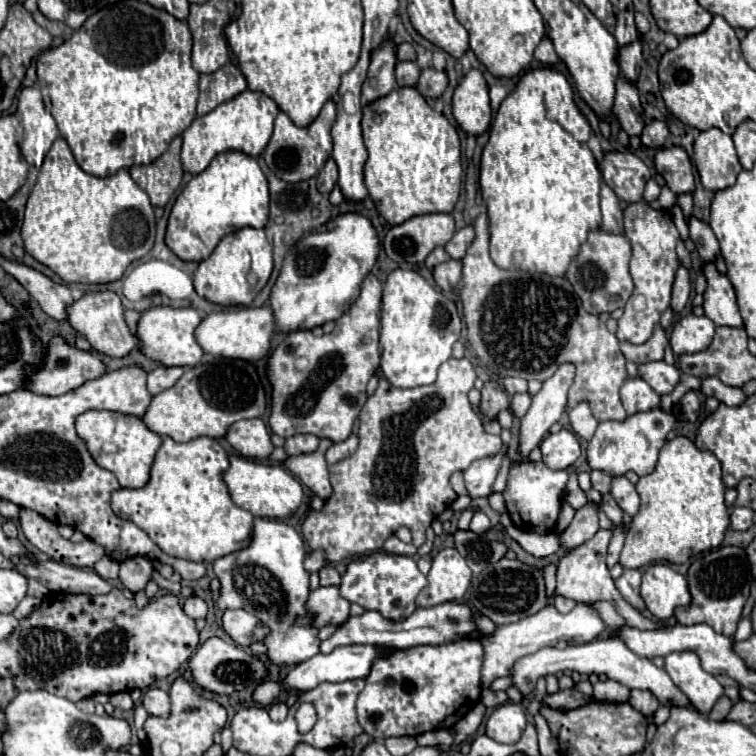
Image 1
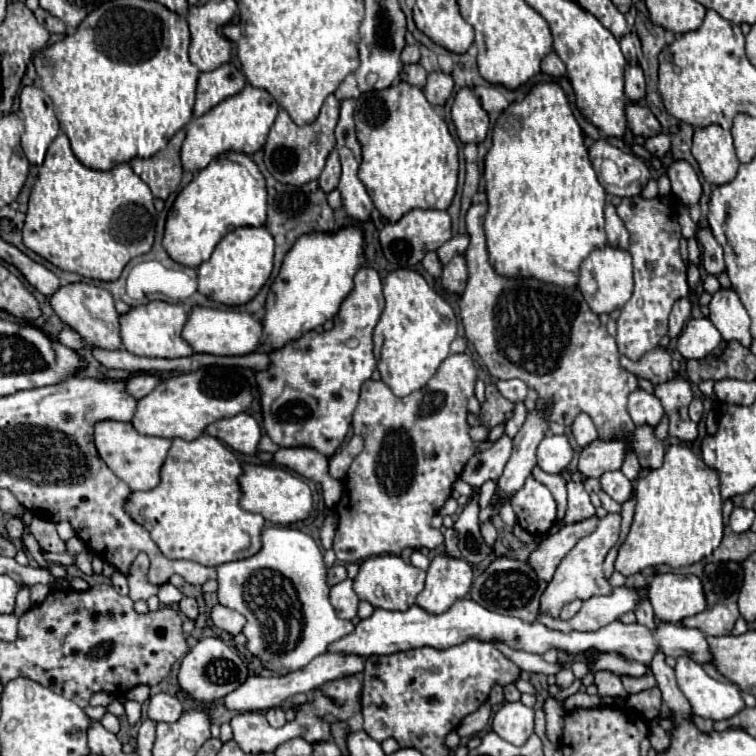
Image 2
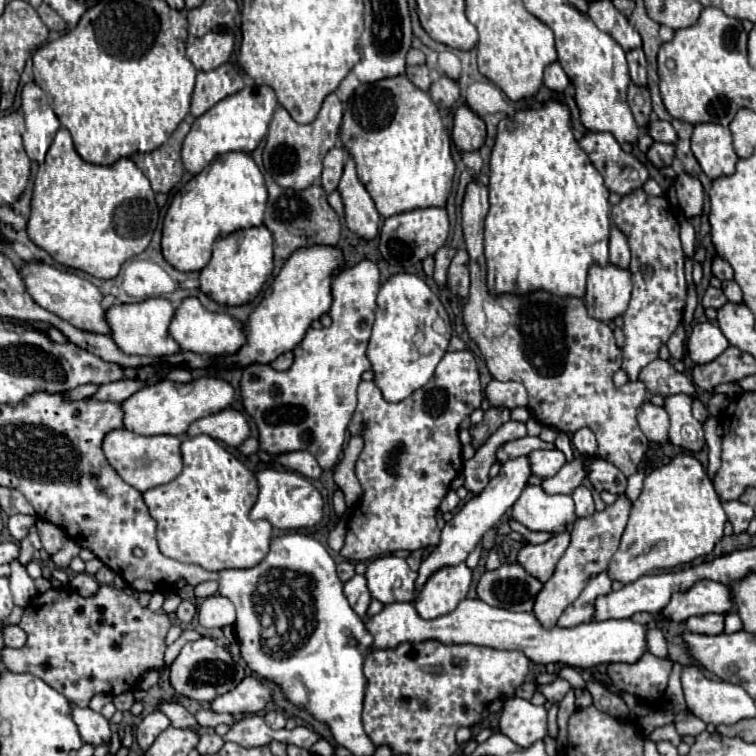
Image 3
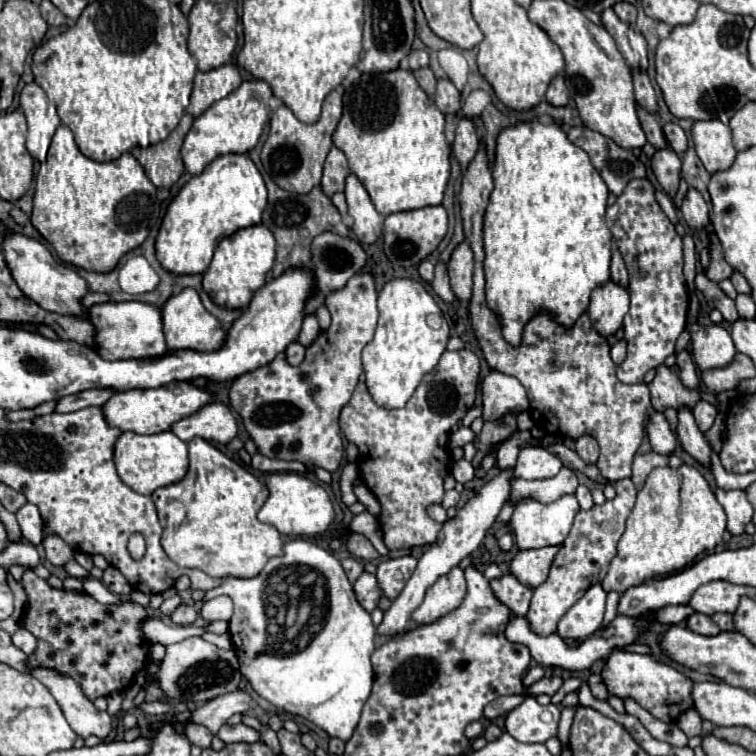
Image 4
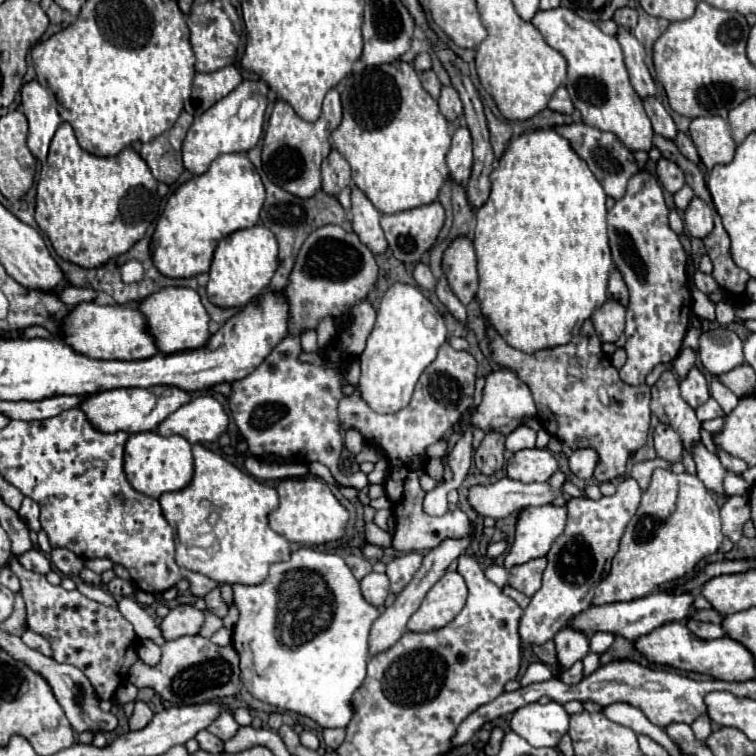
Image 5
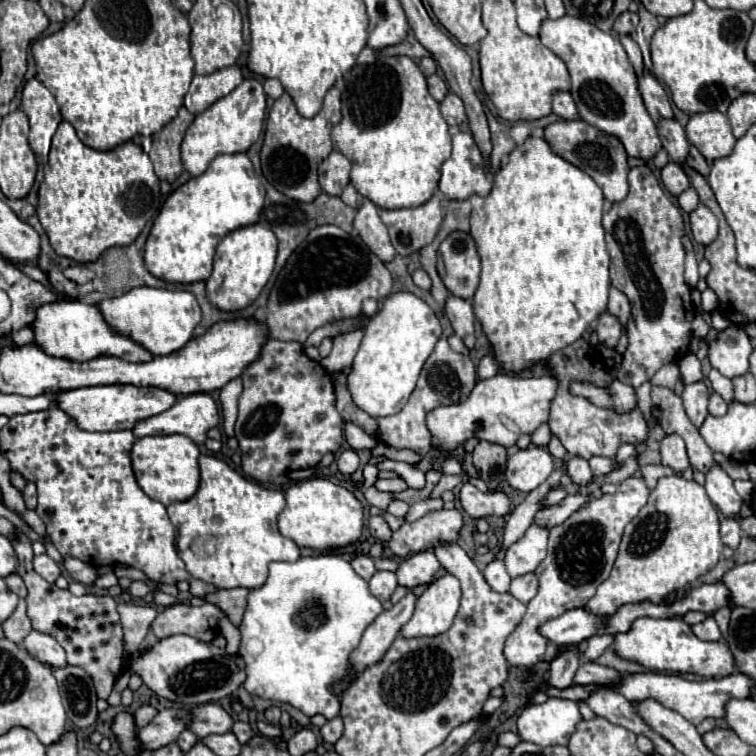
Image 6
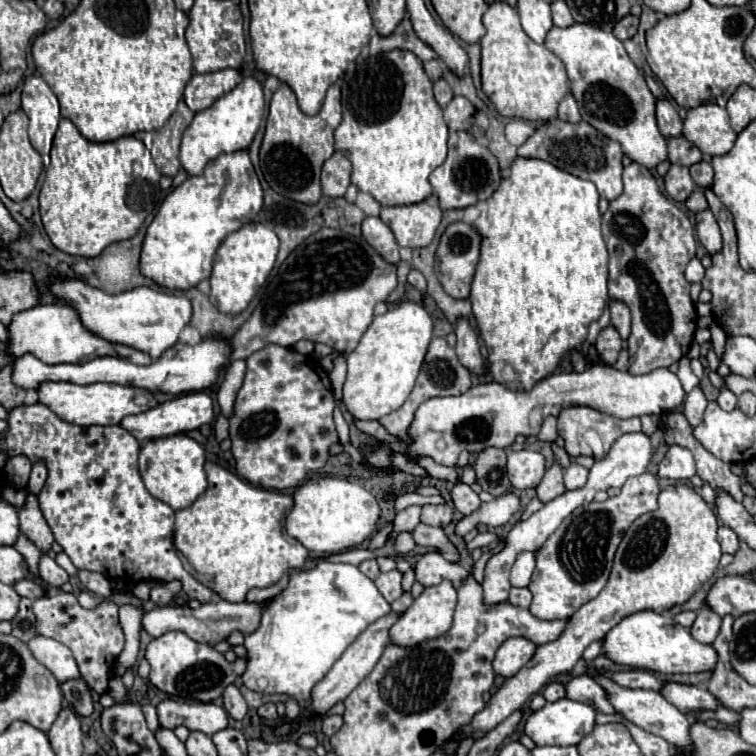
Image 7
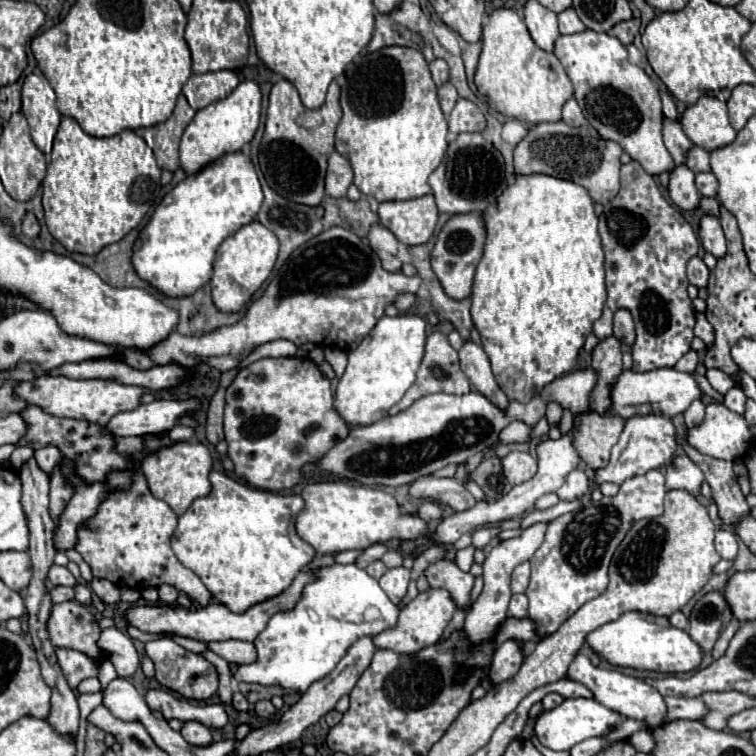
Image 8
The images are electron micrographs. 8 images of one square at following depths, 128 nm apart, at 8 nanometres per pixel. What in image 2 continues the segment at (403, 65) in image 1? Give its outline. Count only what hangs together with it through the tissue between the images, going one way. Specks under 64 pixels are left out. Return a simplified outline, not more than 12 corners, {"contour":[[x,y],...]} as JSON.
{"contour":[[408,64],[400,80],[420,86],[426,84],[426,72],[420,64]]}

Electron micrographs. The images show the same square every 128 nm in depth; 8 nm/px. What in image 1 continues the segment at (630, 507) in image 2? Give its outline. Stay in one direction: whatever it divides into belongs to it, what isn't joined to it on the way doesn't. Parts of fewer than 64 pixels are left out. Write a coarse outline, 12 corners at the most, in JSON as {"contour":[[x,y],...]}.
{"contour":[[620,524],[614,528],[612,542],[608,546],[606,564],[612,568],[618,562],[624,546],[626,528]]}

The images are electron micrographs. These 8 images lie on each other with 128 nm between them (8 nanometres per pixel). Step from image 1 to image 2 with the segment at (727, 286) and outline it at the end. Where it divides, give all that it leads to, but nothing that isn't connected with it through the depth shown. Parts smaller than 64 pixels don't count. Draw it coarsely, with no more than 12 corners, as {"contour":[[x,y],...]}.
{"contour":[[718,290],[710,320],[726,342],[750,348],[750,316],[734,290]]}

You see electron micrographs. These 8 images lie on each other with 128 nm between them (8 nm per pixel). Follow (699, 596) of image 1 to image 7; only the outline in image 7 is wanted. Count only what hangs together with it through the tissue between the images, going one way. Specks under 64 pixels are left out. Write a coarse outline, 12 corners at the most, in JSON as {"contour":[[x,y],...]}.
{"contour":[[708,604],[698,610],[690,634],[712,644],[720,632],[722,616]]}

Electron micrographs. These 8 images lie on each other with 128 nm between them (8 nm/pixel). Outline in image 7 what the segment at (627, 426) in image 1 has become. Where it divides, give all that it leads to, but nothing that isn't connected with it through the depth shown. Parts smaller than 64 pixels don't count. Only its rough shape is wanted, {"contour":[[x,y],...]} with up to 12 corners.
{"contour":[[462,482],[450,496],[464,516],[478,510],[478,494]]}

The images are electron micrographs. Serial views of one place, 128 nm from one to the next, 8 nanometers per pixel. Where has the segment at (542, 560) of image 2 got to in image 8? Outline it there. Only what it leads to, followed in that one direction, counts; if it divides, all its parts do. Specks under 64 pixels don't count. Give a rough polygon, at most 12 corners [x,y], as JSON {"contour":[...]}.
{"contour":[[514,594],[510,600],[508,616],[526,618],[528,598]]}

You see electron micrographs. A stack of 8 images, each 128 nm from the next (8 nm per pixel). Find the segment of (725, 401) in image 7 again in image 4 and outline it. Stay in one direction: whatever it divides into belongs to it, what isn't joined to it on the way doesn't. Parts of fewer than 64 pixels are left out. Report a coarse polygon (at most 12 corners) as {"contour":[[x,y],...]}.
{"contour":[[704,400],[694,406],[696,424],[702,432],[712,426],[716,406]]}

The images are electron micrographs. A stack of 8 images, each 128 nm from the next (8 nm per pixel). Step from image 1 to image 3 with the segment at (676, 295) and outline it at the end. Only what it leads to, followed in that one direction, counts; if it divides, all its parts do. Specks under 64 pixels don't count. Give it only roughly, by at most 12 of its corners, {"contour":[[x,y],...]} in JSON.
{"contour":[[684,324],[668,340],[668,350],[674,360],[684,358],[686,332]]}

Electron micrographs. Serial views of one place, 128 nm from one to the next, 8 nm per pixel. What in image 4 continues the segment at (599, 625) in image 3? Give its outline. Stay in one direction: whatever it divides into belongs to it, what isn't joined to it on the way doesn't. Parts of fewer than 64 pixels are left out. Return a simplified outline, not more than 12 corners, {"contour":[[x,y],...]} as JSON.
{"contour":[[514,616],[506,638],[528,646],[544,668],[586,670],[642,630],[620,616],[578,648],[558,634],[538,636]]}

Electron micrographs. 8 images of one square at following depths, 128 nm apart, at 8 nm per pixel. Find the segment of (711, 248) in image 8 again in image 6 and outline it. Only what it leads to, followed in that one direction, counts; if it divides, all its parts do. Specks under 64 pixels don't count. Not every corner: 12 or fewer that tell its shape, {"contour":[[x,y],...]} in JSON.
{"contour":[[700,204],[690,214],[692,236],[708,246],[718,236],[718,220]]}

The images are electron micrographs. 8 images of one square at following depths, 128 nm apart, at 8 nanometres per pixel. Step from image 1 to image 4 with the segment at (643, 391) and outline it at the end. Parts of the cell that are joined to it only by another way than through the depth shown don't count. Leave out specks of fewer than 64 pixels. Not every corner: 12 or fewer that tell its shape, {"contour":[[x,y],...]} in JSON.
{"contour":[[662,412],[648,422],[654,452],[670,456],[676,438]]}

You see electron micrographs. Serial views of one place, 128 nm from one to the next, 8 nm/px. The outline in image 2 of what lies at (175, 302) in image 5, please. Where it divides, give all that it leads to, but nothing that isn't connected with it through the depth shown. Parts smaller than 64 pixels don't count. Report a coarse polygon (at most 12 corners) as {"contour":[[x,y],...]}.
{"contour":[[194,306],[182,338],[194,352],[244,356],[262,322],[238,310]]}

